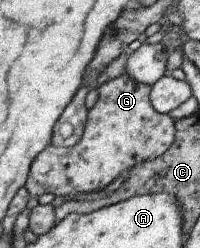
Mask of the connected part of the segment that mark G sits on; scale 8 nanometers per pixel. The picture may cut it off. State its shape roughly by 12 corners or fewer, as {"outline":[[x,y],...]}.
{"outline":[[100,80],[80,139],[48,145],[26,191],[74,195],[160,157],[174,122],[148,84]]}

